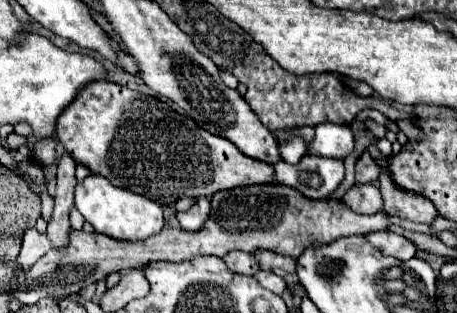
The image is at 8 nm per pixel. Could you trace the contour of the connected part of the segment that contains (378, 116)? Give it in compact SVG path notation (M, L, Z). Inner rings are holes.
M369 108L361 111L357 115L355 120L364 122L364 120L367 120L367 119L373 119L374 121L376 121L377 123L380 123L382 125L386 125L390 121L385 115L383 115L378 110L375 110L375 109L372 110Z

